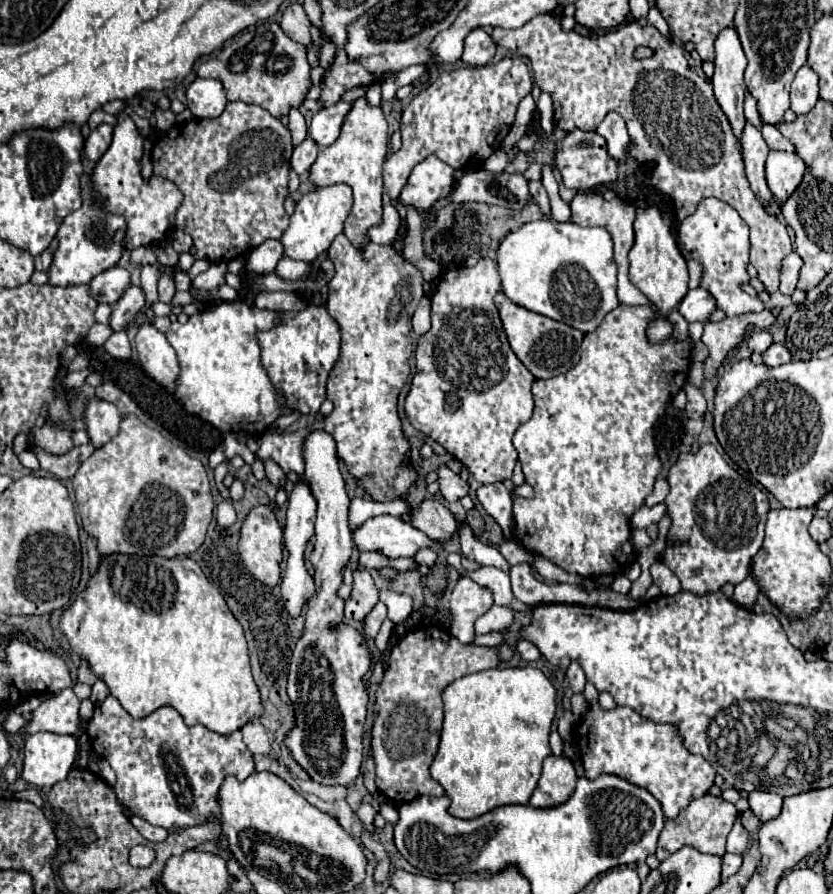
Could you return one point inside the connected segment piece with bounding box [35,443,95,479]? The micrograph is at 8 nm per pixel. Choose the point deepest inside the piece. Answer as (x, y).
(64, 467)

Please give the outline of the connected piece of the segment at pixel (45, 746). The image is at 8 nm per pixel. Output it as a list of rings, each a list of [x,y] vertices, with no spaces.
[[[35,733],[29,735],[23,747],[23,771],[21,779],[33,787],[53,787],[57,781],[63,781],[77,757],[77,741],[71,735],[53,735],[53,733]]]

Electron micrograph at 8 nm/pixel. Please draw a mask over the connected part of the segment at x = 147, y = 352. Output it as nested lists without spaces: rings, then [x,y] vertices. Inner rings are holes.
[[[141,323],[139,333],[135,337],[135,345],[145,373],[167,391],[175,391],[179,363],[167,337],[161,331],[157,331],[151,323]]]

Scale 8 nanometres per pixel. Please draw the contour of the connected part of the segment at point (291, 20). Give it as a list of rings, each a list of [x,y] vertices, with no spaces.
[[[291,3],[285,11],[283,11],[283,17],[281,17],[281,29],[283,33],[297,41],[297,43],[303,43],[303,45],[309,45],[311,43],[311,35],[309,35],[309,25],[311,21],[307,19],[305,11],[303,11],[303,5],[301,3]]]

